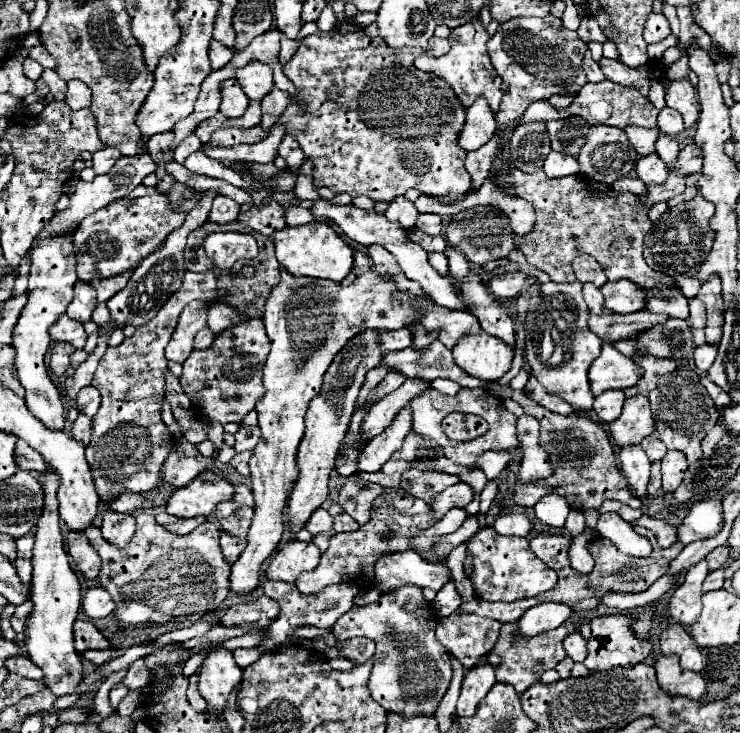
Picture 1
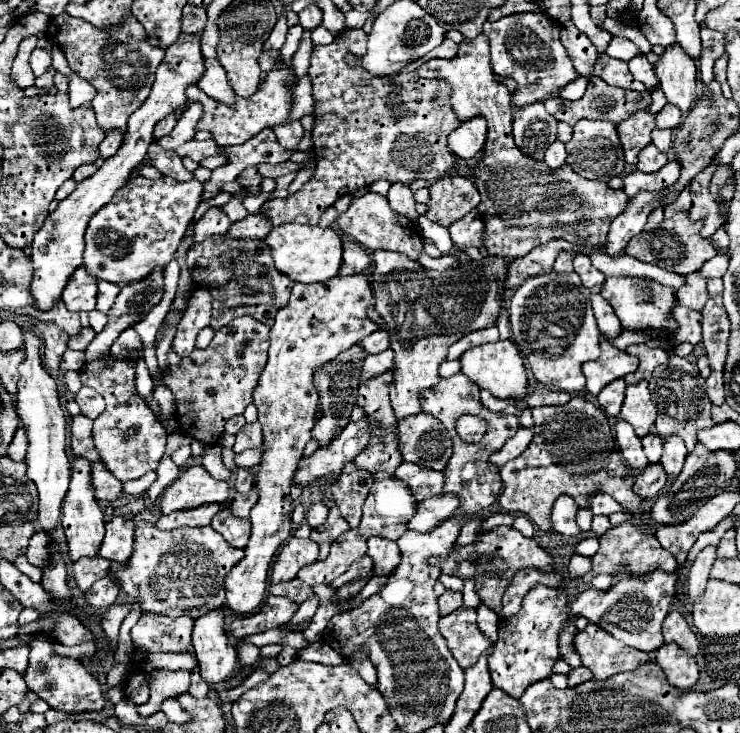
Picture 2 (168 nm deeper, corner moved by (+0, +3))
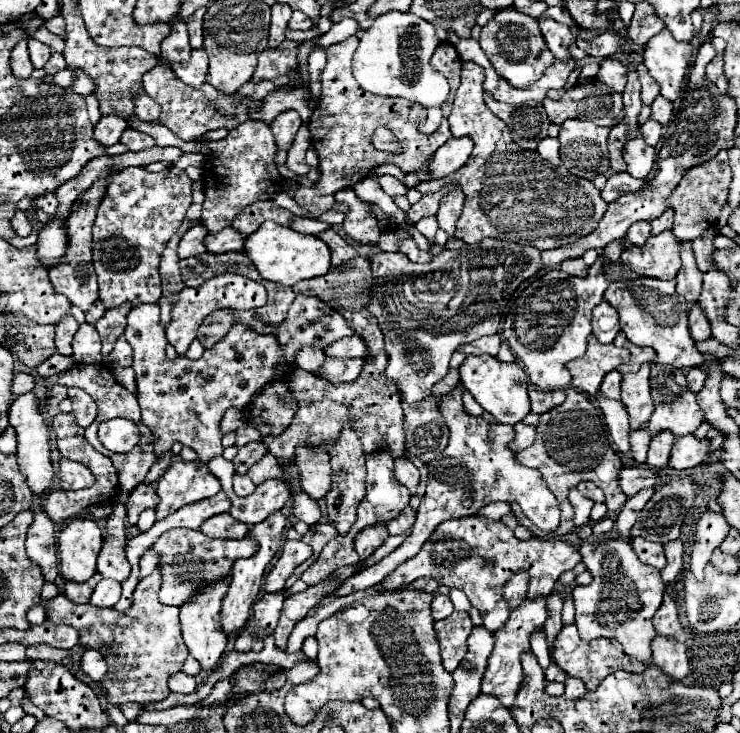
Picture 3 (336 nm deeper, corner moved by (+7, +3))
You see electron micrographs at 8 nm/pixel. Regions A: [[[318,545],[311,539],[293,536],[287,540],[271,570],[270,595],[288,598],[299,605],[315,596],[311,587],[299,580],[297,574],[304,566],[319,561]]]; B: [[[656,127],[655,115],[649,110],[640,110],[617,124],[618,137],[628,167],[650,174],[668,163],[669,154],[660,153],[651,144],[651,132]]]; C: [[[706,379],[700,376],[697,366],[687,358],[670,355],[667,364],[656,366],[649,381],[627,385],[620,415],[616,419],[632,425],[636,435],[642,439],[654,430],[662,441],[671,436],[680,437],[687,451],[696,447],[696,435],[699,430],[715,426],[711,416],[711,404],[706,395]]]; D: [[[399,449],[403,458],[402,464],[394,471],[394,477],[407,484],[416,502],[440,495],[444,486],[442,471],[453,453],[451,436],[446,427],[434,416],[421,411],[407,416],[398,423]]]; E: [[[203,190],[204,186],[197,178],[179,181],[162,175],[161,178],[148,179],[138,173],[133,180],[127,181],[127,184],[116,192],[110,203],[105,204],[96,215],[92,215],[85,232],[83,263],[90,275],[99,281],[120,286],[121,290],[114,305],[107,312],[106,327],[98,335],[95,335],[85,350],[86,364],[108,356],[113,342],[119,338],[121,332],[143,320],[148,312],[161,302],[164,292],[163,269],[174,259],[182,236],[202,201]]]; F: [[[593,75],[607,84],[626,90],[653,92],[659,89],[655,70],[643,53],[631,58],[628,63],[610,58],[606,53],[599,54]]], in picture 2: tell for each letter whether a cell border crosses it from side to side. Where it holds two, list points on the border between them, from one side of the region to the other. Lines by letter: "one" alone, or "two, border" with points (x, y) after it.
A: two, border (297, 577), (283, 581), (270, 584)
B: two, border (650, 144), (648, 143), (638, 153), (636, 167)
C: two, border (649, 381), (648, 391), (650, 399), (657, 409), (652, 425), (653, 429)
D: two, border (403, 461), (411, 461), (441, 471)
E: two, border (162, 269), (157, 267), (142, 279), (120, 288)
F: two, border (628, 63), (629, 72), (646, 90)

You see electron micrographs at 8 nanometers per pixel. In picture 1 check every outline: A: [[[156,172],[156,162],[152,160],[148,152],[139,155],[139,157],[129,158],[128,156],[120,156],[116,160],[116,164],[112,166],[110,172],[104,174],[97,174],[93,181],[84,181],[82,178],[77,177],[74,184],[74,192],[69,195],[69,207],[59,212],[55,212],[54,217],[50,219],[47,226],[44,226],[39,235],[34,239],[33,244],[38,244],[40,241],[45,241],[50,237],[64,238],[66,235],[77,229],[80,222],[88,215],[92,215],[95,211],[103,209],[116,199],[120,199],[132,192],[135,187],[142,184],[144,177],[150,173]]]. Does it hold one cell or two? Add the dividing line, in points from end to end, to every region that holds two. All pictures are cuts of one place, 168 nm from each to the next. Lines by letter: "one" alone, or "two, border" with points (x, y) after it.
A: one

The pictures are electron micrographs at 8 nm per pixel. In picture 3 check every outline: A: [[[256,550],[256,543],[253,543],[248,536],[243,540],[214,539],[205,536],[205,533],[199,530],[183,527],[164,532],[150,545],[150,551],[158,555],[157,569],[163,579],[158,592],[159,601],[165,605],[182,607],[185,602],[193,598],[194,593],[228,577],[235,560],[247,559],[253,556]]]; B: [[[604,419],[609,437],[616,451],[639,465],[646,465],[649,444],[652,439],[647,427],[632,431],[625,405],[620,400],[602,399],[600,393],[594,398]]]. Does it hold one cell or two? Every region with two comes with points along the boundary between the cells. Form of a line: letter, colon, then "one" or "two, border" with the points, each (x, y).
A: one
B: two, border (632, 431), (628, 435), (628, 442), (633, 458)

